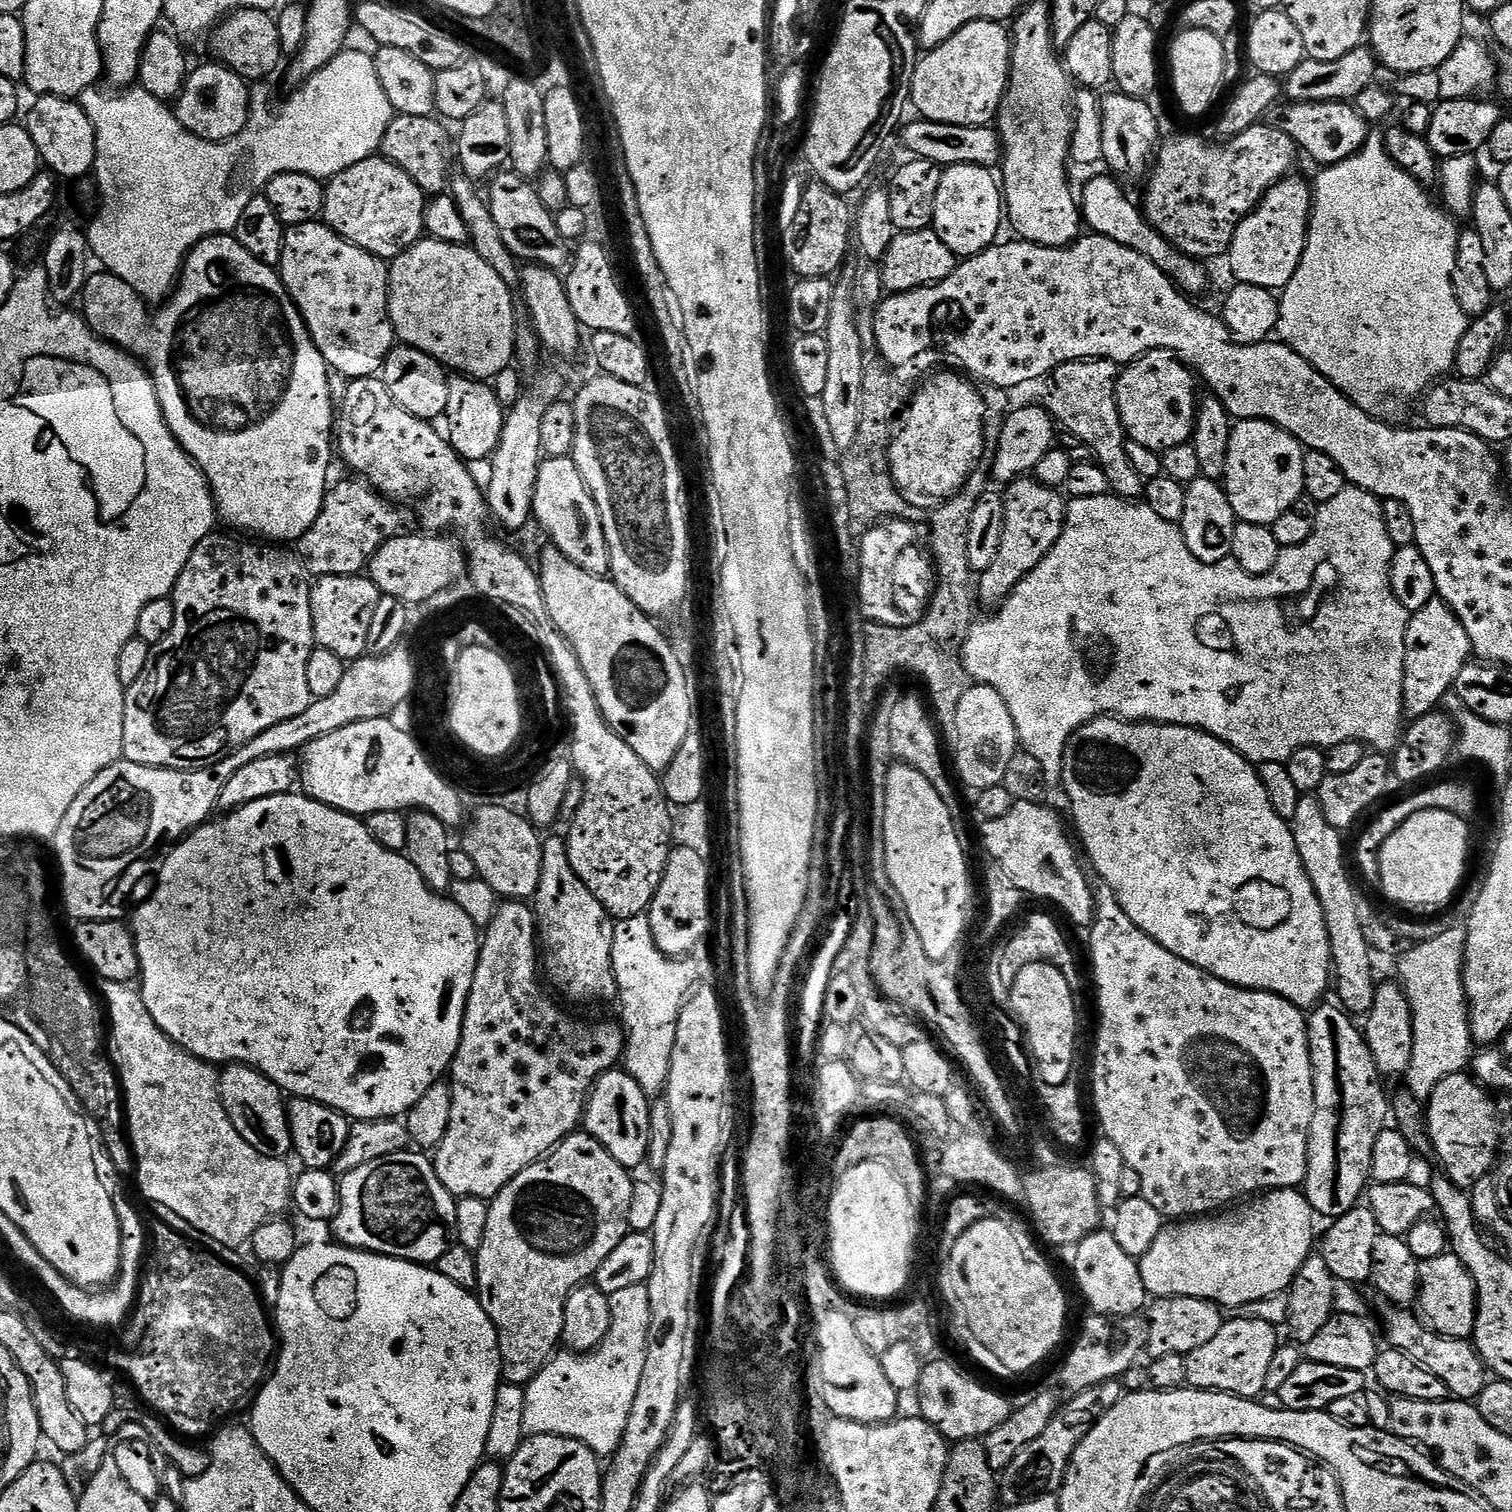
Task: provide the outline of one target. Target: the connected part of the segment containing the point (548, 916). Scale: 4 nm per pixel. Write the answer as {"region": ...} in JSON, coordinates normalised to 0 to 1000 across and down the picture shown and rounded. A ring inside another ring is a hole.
{"region":[[[362,552],[358,558],[358,575],[352,601],[359,628],[359,640],[360,638],[364,648],[378,660],[407,662],[409,659],[405,642],[407,608],[380,578],[376,571],[375,555],[372,552]]]}

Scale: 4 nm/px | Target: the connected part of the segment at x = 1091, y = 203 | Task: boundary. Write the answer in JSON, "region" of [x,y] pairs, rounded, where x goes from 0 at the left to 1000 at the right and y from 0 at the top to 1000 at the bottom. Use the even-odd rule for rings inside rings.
{"region":[[[735,116],[725,116],[717,124],[717,128],[714,128],[713,134],[716,141],[716,146],[720,148],[723,154],[726,156],[731,156],[753,168],[755,168],[763,176],[766,176],[772,181],[775,187],[784,194],[788,193],[796,193],[799,190],[799,180],[793,171],[789,171],[780,167],[778,164],[770,158],[761,148],[759,147],[756,140],[749,136],[749,132],[741,125],[741,120]],[[741,121],[741,122],[740,122]],[[796,177],[796,177],[796,177]]]}

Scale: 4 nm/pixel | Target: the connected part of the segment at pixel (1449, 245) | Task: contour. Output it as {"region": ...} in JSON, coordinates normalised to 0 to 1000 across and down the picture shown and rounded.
{"region":[[[905,91],[899,101],[895,102],[894,104],[890,104],[885,108],[882,108],[880,110],[874,110],[873,114],[871,115],[870,119],[869,118],[869,126],[868,128],[868,144],[865,147],[865,157],[864,157],[864,163],[862,163],[862,167],[861,168],[861,173],[858,176],[858,179],[856,181],[856,184],[853,187],[851,190],[848,191],[848,195],[846,196],[847,200],[847,216],[845,218],[845,222],[849,227],[852,229],[856,231],[858,234],[861,234],[861,237],[864,237],[864,239],[866,239],[870,244],[872,244],[878,251],[882,254],[883,257],[886,257],[890,262],[894,263],[896,267],[899,267],[903,272],[907,272],[908,274],[912,273],[912,270],[915,267],[926,267],[928,265],[934,265],[941,263],[944,260],[944,257],[948,254],[950,253],[953,250],[957,249],[958,247],[963,243],[963,235],[965,233],[965,227],[967,226],[967,224],[970,222],[972,215],[972,210],[968,207],[968,204],[966,202],[966,198],[963,194],[963,163],[966,159],[967,153],[966,151],[963,151],[963,148],[949,135],[948,133],[944,130],[945,125],[942,122],[938,122],[933,115],[930,115],[930,112],[925,111],[923,107],[919,104],[919,102],[915,99],[915,93],[913,91]]]}

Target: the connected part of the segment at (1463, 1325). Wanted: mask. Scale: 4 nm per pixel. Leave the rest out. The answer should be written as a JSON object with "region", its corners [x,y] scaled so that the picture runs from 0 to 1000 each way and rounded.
{"region":[[[960,827],[951,832],[938,834],[939,854],[938,867],[941,872],[955,884],[970,886],[976,880],[976,851],[974,843],[968,839],[968,836]]]}

